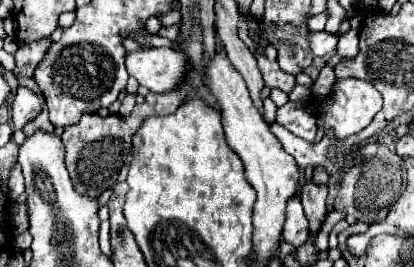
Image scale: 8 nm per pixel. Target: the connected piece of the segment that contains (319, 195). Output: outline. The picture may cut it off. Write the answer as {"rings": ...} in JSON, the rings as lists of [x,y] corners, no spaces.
{"rings":[[[305,182],[301,188],[301,202],[305,216],[309,220],[309,230],[315,236],[327,216],[327,186],[317,186],[315,182]]]}

